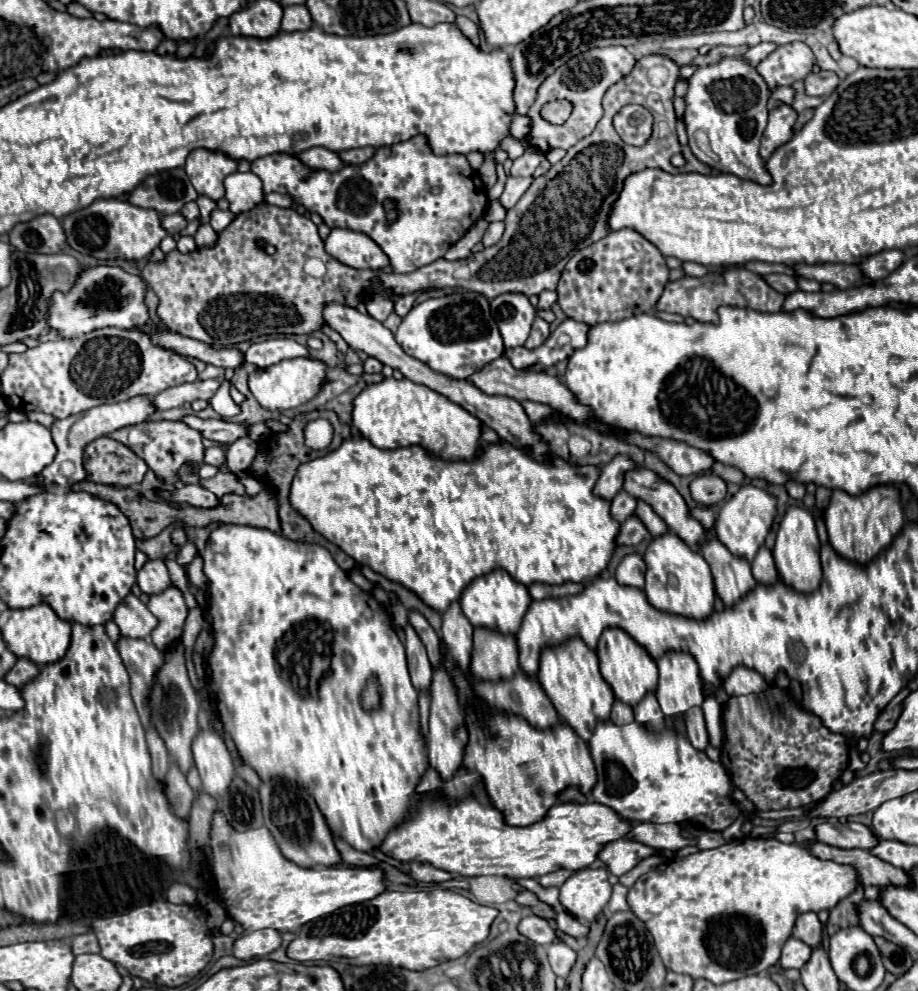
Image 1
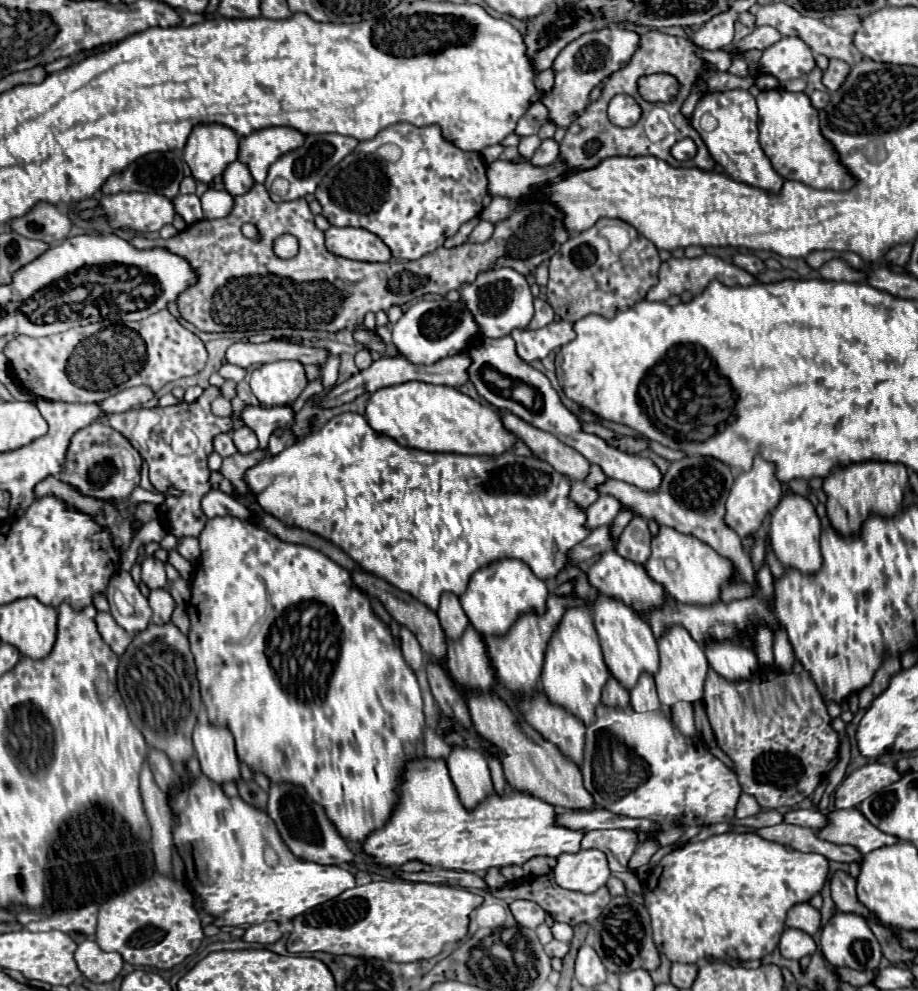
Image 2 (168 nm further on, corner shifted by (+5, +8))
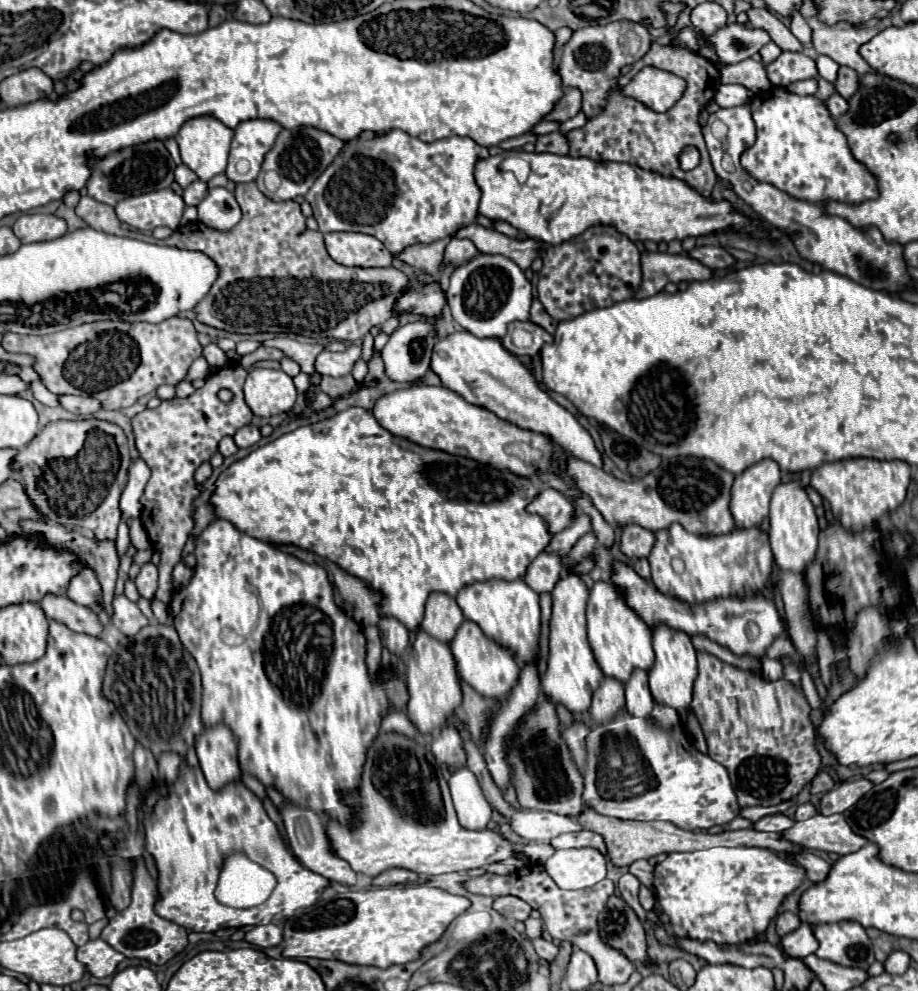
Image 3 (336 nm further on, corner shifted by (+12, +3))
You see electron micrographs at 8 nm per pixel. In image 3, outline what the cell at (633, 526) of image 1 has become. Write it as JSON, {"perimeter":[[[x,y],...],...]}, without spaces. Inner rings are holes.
{"perimeter":[[[542,552],[528,566],[528,572],[526,572],[524,580],[534,592],[544,594],[544,592],[552,592],[554,590],[556,582],[560,580],[560,576],[564,572],[566,572],[566,564],[564,564],[560,554],[556,554],[556,552]]]}

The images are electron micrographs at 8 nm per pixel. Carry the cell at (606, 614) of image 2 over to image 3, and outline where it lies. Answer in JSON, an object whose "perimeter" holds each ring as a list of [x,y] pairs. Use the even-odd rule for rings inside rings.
{"perimeter":[[[596,582],[590,590],[588,600],[588,640],[594,652],[598,666],[602,668],[604,676],[616,678],[622,684],[628,682],[632,670],[650,670],[654,664],[654,650],[652,650],[652,632],[650,628],[626,606],[622,596],[610,582]]]}

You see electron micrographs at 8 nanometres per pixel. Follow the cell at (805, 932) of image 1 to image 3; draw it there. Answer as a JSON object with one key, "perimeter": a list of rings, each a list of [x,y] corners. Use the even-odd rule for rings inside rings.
{"perimeter":[[[782,912],[776,918],[776,932],[780,936],[786,936],[786,934],[794,932],[796,928],[800,928],[800,924],[802,924],[802,920],[800,920],[798,914],[794,914],[794,912]]]}

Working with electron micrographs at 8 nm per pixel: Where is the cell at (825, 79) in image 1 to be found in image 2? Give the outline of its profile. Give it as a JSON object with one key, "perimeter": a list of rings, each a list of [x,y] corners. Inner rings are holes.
{"perimeter":[[[831,59],[829,67],[827,67],[825,75],[823,75],[823,85],[825,85],[831,93],[837,91],[837,89],[843,85],[843,81],[847,79],[849,71],[851,71],[851,65],[847,65],[845,61],[839,61],[839,59]]]}

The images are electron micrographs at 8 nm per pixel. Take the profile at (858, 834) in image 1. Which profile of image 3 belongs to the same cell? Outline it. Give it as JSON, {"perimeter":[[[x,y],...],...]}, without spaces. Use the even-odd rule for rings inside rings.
{"perimeter":[[[772,814],[772,816],[766,816],[766,818],[758,820],[754,824],[754,828],[756,830],[762,830],[762,832],[784,832],[784,830],[792,828],[794,822],[796,820],[792,820],[792,818],[784,816],[784,814]]]}

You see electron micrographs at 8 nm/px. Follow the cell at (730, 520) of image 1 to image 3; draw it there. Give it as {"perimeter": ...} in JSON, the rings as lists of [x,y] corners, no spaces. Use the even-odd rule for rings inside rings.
{"perimeter":[[[762,460],[736,476],[730,498],[730,512],[736,528],[754,528],[768,516],[774,488],[780,484],[780,468],[774,460]]]}

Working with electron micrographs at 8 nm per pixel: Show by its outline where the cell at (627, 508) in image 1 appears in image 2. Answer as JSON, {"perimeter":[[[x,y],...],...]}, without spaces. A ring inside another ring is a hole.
{"perimeter":[[[601,495],[591,507],[585,509],[585,515],[587,515],[585,527],[595,529],[595,527],[601,527],[601,525],[611,525],[611,521],[619,513],[619,509],[621,509],[621,505],[615,497]]]}

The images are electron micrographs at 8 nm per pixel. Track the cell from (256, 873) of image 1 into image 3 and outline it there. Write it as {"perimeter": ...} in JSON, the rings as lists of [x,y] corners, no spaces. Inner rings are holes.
{"perimeter":[[[186,762],[182,764],[178,780],[172,784],[172,792],[168,794],[168,798],[158,800],[152,816],[146,820],[146,850],[154,856],[160,872],[158,876],[160,902],[156,904],[156,912],[162,918],[172,920],[192,932],[216,932],[222,928],[242,928],[242,926],[256,926],[256,924],[270,924],[270,922],[282,924],[296,910],[308,908],[312,906],[312,902],[318,902],[322,892],[330,886],[330,880],[304,868],[298,862],[298,858],[284,846],[276,824],[266,816],[262,802],[256,794],[252,794],[240,782],[230,782],[220,790],[212,790],[206,784],[200,768],[190,768]],[[232,850],[240,850],[240,854],[248,854],[252,862],[264,866],[266,870],[272,870],[272,874],[276,876],[278,882],[276,890],[272,890],[270,898],[264,904],[240,910],[240,908],[224,906],[216,900],[214,890],[220,878],[220,866],[224,864],[224,858],[232,854]]]}

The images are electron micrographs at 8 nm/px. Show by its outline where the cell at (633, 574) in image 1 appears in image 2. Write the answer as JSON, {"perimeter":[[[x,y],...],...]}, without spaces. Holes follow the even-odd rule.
{"perimeter":[[[633,517],[621,533],[615,551],[635,563],[645,563],[651,555],[651,533],[647,521],[641,517]]]}

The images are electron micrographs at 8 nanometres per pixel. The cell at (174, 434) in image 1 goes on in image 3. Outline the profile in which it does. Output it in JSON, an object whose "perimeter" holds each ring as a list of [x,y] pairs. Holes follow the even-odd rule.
{"perimeter":[[[260,346],[256,352],[246,354],[242,362],[228,364],[216,370],[206,380],[206,384],[200,390],[196,390],[192,396],[184,400],[182,398],[164,400],[158,408],[154,410],[146,408],[144,412],[132,418],[136,450],[152,470],[152,476],[140,498],[142,514],[144,514],[140,516],[140,520],[148,532],[150,542],[154,544],[154,550],[158,550],[162,558],[158,564],[160,588],[156,592],[156,598],[164,604],[170,604],[170,598],[172,598],[170,576],[174,566],[180,562],[182,550],[194,528],[194,500],[200,496],[198,484],[194,480],[194,472],[202,462],[210,460],[210,456],[218,450],[218,442],[224,436],[232,436],[238,428],[250,422],[252,410],[244,402],[244,390],[242,390],[244,378],[250,366],[258,360],[282,360],[282,356],[284,354],[278,348]],[[220,388],[230,388],[234,392],[234,400],[230,404],[222,404],[218,400],[216,392]],[[170,444],[174,444],[174,448]]]}

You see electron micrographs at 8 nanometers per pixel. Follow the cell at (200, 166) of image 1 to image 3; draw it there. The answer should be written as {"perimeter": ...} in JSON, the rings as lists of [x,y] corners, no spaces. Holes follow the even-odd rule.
{"perimeter":[[[198,116],[198,118],[184,122],[184,126],[180,128],[180,132],[176,134],[174,140],[180,146],[182,162],[198,176],[198,180],[208,182],[212,176],[222,174],[226,170],[232,136],[234,136],[234,132],[228,126],[224,126],[220,120],[216,120],[212,116]]]}

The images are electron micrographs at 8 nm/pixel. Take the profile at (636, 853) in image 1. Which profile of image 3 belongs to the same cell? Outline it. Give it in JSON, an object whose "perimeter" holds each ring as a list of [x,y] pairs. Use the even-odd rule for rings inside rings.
{"perimeter":[[[580,830],[580,832],[572,832],[572,834],[560,834],[556,838],[550,840],[550,844],[554,848],[596,848],[600,850],[600,854],[608,856],[608,848],[604,844],[604,838],[600,838],[600,834],[590,832],[590,830]]]}

